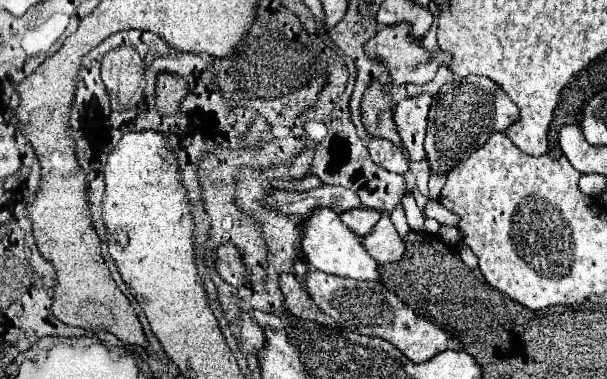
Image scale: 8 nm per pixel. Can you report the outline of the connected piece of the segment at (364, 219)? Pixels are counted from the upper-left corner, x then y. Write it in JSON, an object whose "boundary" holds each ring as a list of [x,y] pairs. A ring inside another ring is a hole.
{"boundary":[[[352,209],[352,211],[344,211],[340,213],[340,219],[342,223],[354,231],[354,235],[358,237],[364,237],[372,231],[372,227],[378,223],[378,219],[382,217],[380,211],[372,211],[372,209]]]}

